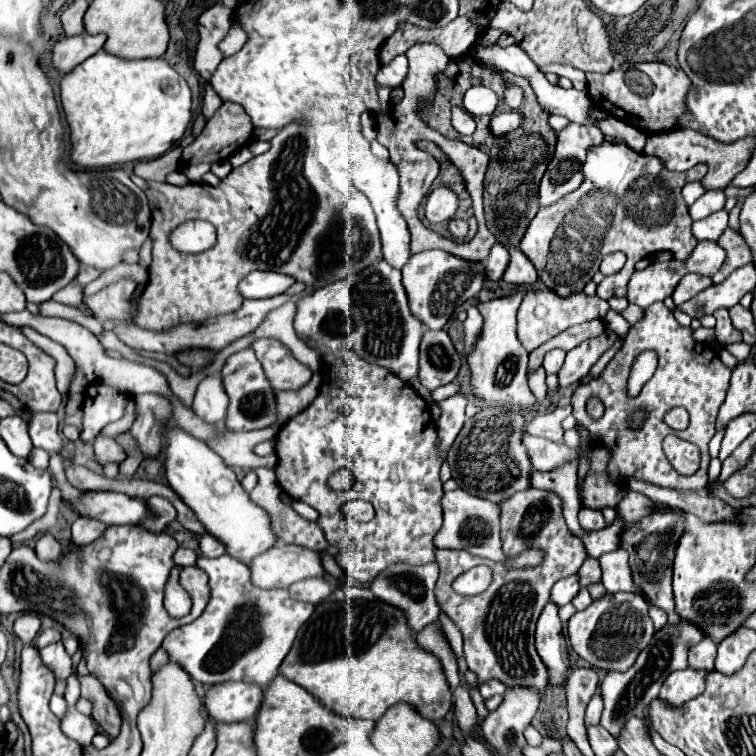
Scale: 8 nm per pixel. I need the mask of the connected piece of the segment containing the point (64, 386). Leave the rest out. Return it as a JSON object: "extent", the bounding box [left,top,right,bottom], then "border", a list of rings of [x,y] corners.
{"extent":[22,326,74,396],"border":[[[24,326],[22,330],[24,330],[24,334],[26,334],[26,338],[28,338],[30,342],[34,342],[36,346],[40,346],[48,356],[52,356],[52,358],[56,360],[56,368],[54,368],[56,384],[58,384],[60,394],[66,396],[66,394],[68,394],[68,384],[70,384],[70,380],[72,380],[72,376],[74,376],[74,360],[70,358],[70,354],[66,352],[66,348],[60,346],[58,342],[54,342],[54,340],[50,340],[50,338],[42,336],[42,334],[38,334],[36,330],[32,330],[32,328],[28,328],[28,326]]]}

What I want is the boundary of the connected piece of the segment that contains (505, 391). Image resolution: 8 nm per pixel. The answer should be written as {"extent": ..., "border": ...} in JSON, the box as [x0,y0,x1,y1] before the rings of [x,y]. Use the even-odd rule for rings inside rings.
{"extent":[470,290,536,412],"border":[[[518,290],[512,296],[494,298],[488,302],[478,302],[476,308],[484,318],[482,334],[474,344],[474,352],[470,356],[470,388],[472,396],[482,402],[498,402],[506,404],[512,410],[526,412],[536,404],[534,394],[528,388],[526,380],[526,366],[528,366],[528,352],[516,336],[516,312],[524,298],[524,290]]]}

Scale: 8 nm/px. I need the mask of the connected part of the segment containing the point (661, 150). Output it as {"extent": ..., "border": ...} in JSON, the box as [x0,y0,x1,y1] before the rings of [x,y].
{"extent":[642,130,754,192],"border":[[[668,130],[668,132],[650,134],[642,152],[660,156],[660,160],[664,164],[668,164],[668,152],[686,152],[684,154],[686,164],[704,162],[708,166],[708,174],[704,176],[701,183],[710,192],[710,190],[724,188],[732,182],[732,178],[746,166],[746,160],[750,160],[750,148],[754,148],[754,140],[738,140],[734,144],[726,146],[726,144],[718,144],[716,140],[702,136],[700,132],[694,132],[694,130]]]}

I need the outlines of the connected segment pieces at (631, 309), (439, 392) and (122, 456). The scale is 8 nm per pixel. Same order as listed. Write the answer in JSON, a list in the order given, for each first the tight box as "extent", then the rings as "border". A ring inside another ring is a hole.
[{"extent":[622,304,644,328],"border":[[[630,304],[624,312],[622,312],[622,316],[628,320],[628,324],[630,324],[630,328],[634,326],[634,324],[638,324],[640,320],[642,320],[642,316],[644,316],[644,310],[640,308],[640,306],[634,306],[634,304]]]},{"extent":[432,383,462,402],"border":[[[449,383],[446,385],[442,385],[437,389],[432,391],[432,398],[434,402],[441,402],[450,396],[456,395],[461,393],[462,390],[462,383]]]},{"extent":[94,436,126,468],"border":[[[96,436],[94,442],[94,454],[96,454],[96,462],[100,468],[104,468],[106,464],[122,464],[126,460],[126,452],[120,448],[120,444],[112,438],[104,438],[104,436]]]}]

